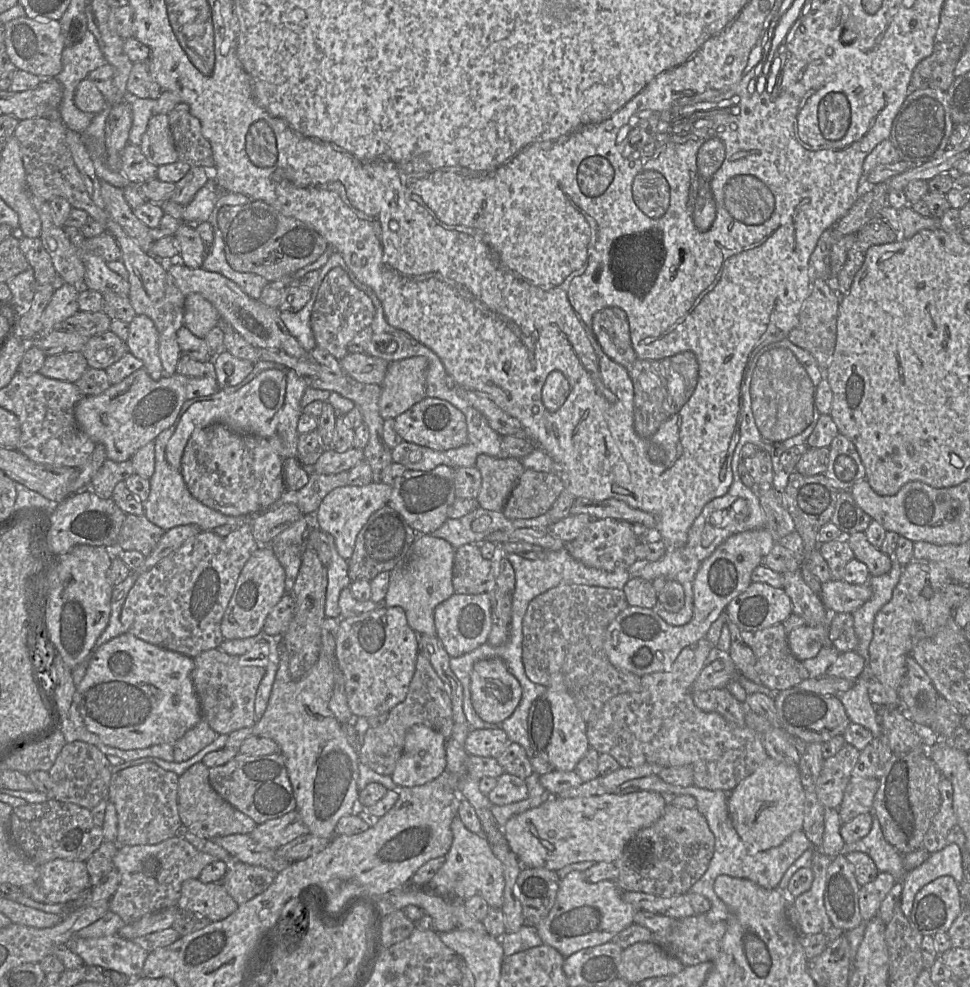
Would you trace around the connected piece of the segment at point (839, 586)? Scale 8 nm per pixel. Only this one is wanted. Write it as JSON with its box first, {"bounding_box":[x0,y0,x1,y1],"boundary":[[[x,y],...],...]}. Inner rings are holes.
{"bounding_box":[820,580,872,613],"boundary":[[[829,580],[821,584],[820,599],[831,613],[850,613],[867,602],[872,595],[866,584],[850,584],[843,580]]]}

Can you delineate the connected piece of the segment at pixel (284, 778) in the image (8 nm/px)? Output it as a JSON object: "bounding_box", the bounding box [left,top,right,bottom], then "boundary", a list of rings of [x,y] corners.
{"bounding_box":[209,752,296,824],"boundary":[[[239,752],[226,764],[209,768],[209,781],[225,801],[257,824],[296,809],[293,789],[280,752],[267,755],[245,755]]]}

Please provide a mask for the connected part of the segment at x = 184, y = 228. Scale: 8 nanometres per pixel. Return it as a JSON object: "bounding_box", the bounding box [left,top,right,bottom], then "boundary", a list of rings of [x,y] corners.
{"bounding_box":[174,222,205,269],"boundary":[[[183,222],[174,237],[178,242],[178,261],[193,269],[202,268],[205,249],[195,225]]]}

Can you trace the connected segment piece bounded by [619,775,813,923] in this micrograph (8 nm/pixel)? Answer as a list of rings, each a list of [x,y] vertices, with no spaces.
[[[652,775],[648,777],[640,777],[635,778],[632,780],[628,780],[620,785],[620,789],[627,789],[629,787],[637,787],[641,790],[648,790],[648,791],[655,791],[661,794],[671,794],[668,795],[672,801],[673,797],[679,796],[679,795],[690,795],[693,796],[696,799],[696,808],[698,811],[705,817],[709,829],[714,835],[715,839],[715,845],[714,845],[714,853],[713,857],[710,860],[710,863],[708,865],[708,868],[704,875],[693,884],[693,886],[690,888],[689,892],[697,893],[705,898],[707,898],[711,904],[710,910],[705,913],[706,918],[710,922],[719,922],[719,921],[726,921],[729,916],[729,910],[726,904],[717,896],[717,894],[714,892],[714,881],[717,876],[719,875],[728,875],[731,877],[736,878],[743,878],[751,880],[752,882],[756,883],[757,885],[765,888],[765,889],[776,889],[779,886],[779,883],[787,871],[787,869],[808,849],[813,848],[813,845],[811,841],[807,838],[805,832],[803,830],[796,831],[793,834],[791,834],[781,845],[768,849],[766,851],[750,851],[745,843],[741,840],[739,835],[737,834],[733,823],[731,821],[729,811],[728,811],[728,793],[722,790],[709,790],[705,788],[699,788],[696,786],[688,786],[688,787],[681,787],[672,785],[669,783],[666,783],[663,781],[659,776]]]

